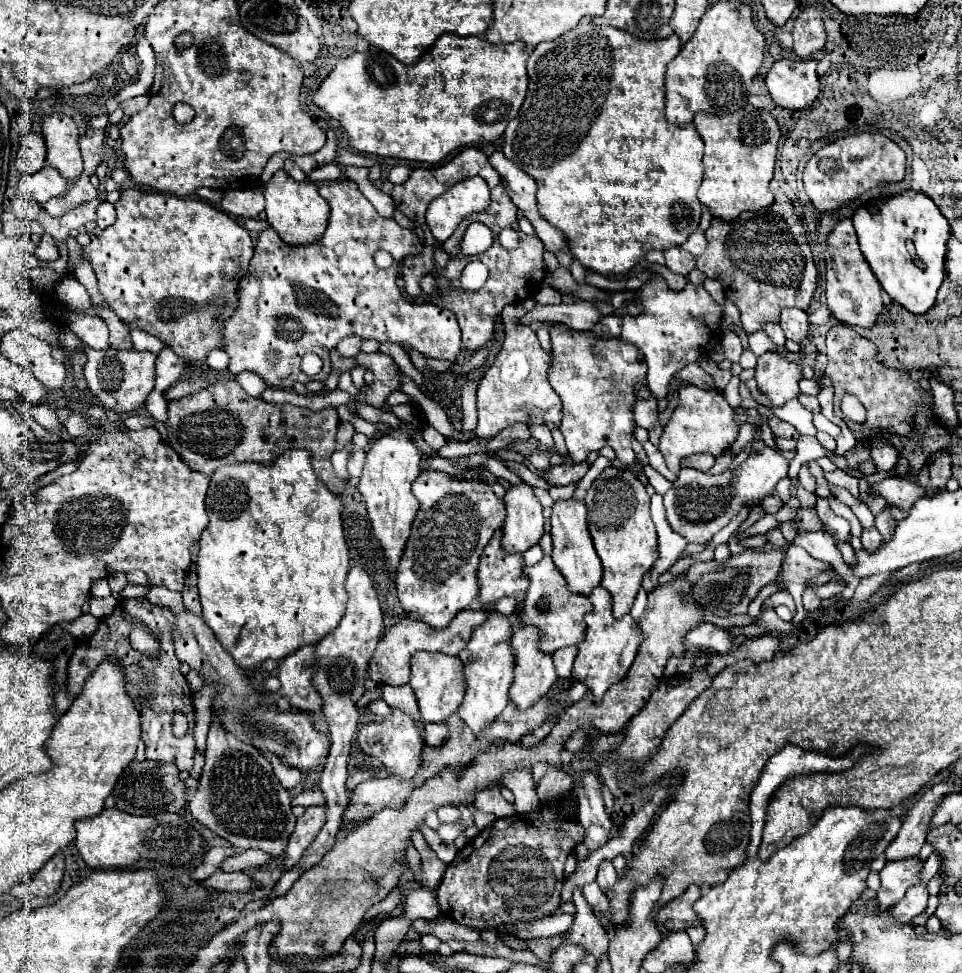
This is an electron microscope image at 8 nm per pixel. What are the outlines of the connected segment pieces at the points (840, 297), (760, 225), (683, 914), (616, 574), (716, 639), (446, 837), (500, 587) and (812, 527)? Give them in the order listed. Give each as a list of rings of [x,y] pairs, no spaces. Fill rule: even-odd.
[[[850,218],[838,220],[834,230],[826,238],[826,302],[832,316],[838,322],[850,326],[870,328],[884,308],[880,290],[882,286],[878,284],[876,276],[870,272],[870,266],[866,264],[862,250],[858,248],[852,220]]]
[[[778,194],[774,204],[768,208],[762,208],[758,212],[742,212],[732,222],[712,218],[710,228],[704,234],[706,234],[708,246],[696,258],[696,268],[702,270],[708,278],[714,278],[720,282],[732,280],[726,288],[728,292],[724,292],[724,294],[728,300],[732,300],[738,306],[738,310],[742,314],[742,326],[748,334],[760,330],[764,322],[778,322],[780,310],[786,306],[794,306],[794,308],[802,308],[802,310],[808,308],[812,294],[816,290],[818,272],[816,272],[816,266],[812,260],[812,252],[810,252],[802,222],[794,214],[794,206],[786,194]]]
[[[692,884],[686,888],[686,892],[674,900],[670,900],[666,906],[660,908],[658,920],[666,924],[666,932],[670,930],[684,930],[688,926],[702,926],[702,920],[694,912],[694,902],[700,898],[700,886]]]
[[[604,470],[586,492],[588,526],[594,540],[594,548],[602,560],[604,578],[602,584],[614,598],[614,616],[622,618],[630,612],[642,576],[654,566],[658,558],[656,530],[650,520],[650,498],[644,484],[632,474],[620,470]]]
[[[702,622],[686,634],[684,644],[698,646],[698,648],[710,648],[720,654],[728,654],[734,648],[734,634],[726,628],[718,628],[714,624]]]
[[[458,820],[454,824],[440,824],[440,828],[436,832],[444,844],[452,844],[456,840],[456,836],[460,836],[464,832],[464,826],[462,826],[462,820]]]
[[[496,530],[490,544],[486,546],[478,566],[480,594],[478,600],[488,606],[500,598],[514,596],[520,604],[526,596],[530,580],[524,572],[524,556],[508,554],[502,550],[502,530]]]
[[[798,508],[798,512],[796,512],[796,526],[798,526],[798,532],[826,530],[826,526],[820,520],[816,508]]]

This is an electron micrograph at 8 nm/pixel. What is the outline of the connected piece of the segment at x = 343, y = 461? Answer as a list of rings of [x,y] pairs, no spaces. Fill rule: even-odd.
[[[348,442],[342,450],[336,450],[334,454],[332,454],[332,464],[334,464],[334,470],[338,472],[338,476],[342,476],[342,478],[348,478],[348,472],[346,472],[346,464],[348,464],[348,460],[350,460],[350,456],[352,456],[352,452],[354,452],[354,442]]]

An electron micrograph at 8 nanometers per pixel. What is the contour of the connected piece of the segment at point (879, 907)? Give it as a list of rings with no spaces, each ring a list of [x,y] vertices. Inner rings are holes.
[[[918,856],[910,860],[902,860],[898,864],[886,864],[880,870],[880,890],[876,894],[876,908],[874,912],[884,912],[890,908],[890,904],[896,904],[902,900],[906,890],[914,884],[918,884],[918,874],[922,866],[918,864]]]

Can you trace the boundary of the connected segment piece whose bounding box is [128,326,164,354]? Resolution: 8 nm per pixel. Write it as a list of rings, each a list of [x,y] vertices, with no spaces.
[[[130,326],[128,328],[128,332],[130,332],[130,338],[132,338],[132,344],[134,344],[134,348],[136,350],[150,350],[150,352],[154,352],[154,354],[158,354],[160,350],[162,350],[162,340],[158,340],[156,336],[150,336],[148,332],[142,332],[140,328],[134,328],[134,326]]]

